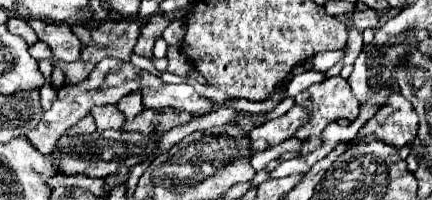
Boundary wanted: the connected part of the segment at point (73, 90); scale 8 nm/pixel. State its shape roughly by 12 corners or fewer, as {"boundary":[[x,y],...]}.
{"boundary":[[104,58],[92,74],[58,90],[26,138],[52,154],[56,140],[94,106],[116,104],[162,78]]}

